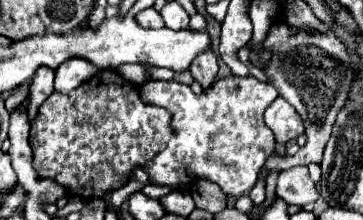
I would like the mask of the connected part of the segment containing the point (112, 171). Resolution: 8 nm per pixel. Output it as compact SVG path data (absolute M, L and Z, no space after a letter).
M104 69L96 73L90 81L82 83L70 93L52 93L38 109L36 119L32 121L30 143L34 149L34 165L42 177L52 177L62 183L70 195L92 199L102 197L110 189L118 189L130 177L134 167L144 167L146 161L154 157L160 149L166 147L172 137L170 113L156 105L142 105L138 87L124 81L120 73Z

